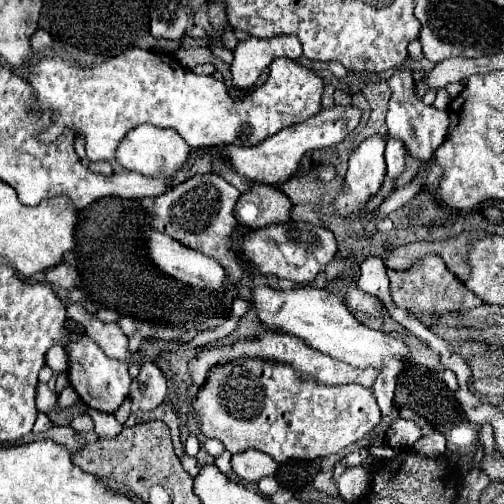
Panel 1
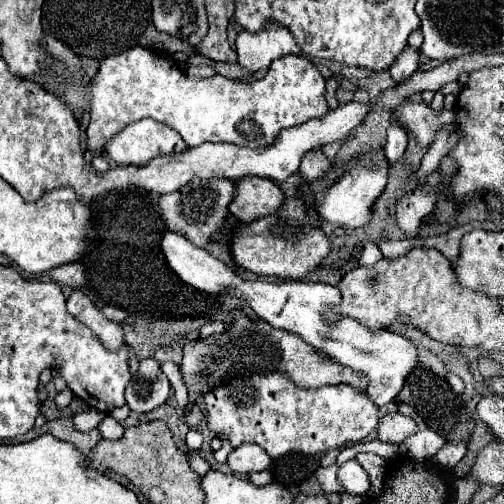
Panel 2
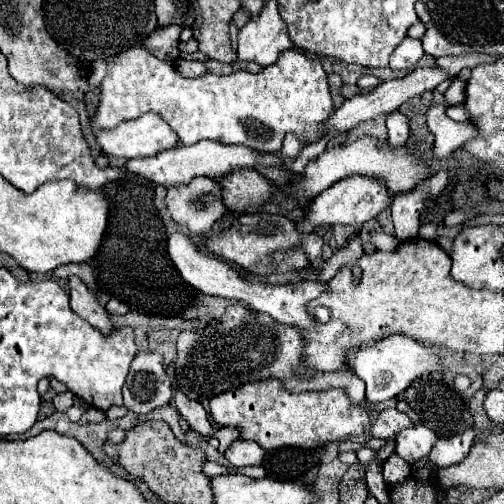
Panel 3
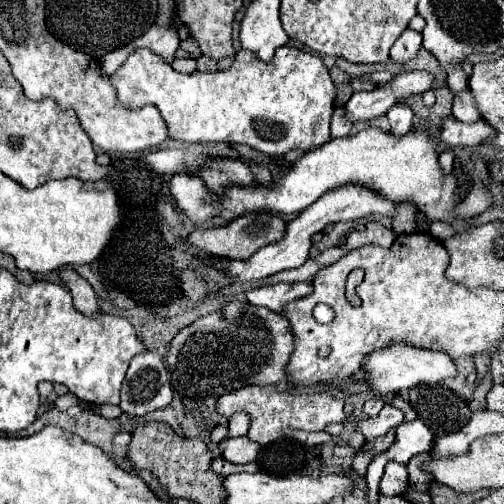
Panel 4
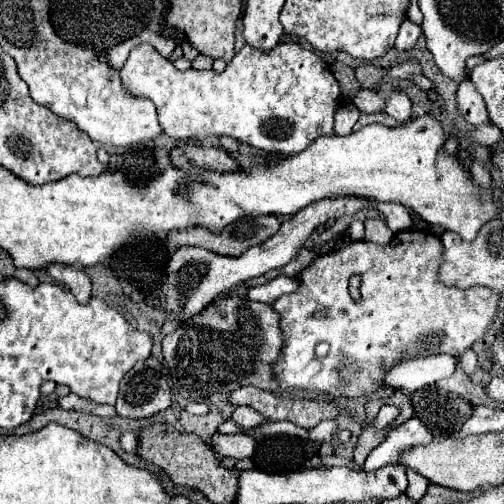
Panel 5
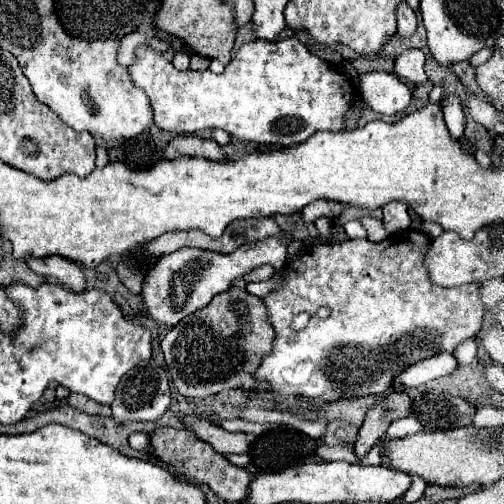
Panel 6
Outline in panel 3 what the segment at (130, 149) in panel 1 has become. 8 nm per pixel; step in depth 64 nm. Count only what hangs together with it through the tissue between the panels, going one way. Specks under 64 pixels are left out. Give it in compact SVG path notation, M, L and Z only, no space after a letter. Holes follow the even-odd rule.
M154 112L122 122L114 130L100 130L94 136L106 156L122 160L148 158L168 148L176 148L180 142L176 132L172 132L172 128Z

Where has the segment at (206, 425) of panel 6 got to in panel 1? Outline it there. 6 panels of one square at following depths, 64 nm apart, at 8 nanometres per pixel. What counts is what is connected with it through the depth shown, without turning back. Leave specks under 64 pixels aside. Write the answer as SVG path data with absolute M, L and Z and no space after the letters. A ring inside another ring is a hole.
M246 450L242 454L232 456L232 470L246 484L258 484L258 480L266 476L276 476L278 464L264 452Z

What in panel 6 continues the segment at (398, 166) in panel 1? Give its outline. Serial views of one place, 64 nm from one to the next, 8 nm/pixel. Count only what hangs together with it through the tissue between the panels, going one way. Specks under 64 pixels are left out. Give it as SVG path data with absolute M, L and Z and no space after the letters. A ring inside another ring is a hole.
M370 72L370 74L364 74L362 78L358 76L358 82L360 82L360 96L366 100L366 104L374 104L374 110L380 112L380 114L404 114L410 106L410 90L408 86L396 78L394 74L388 74L388 72Z

